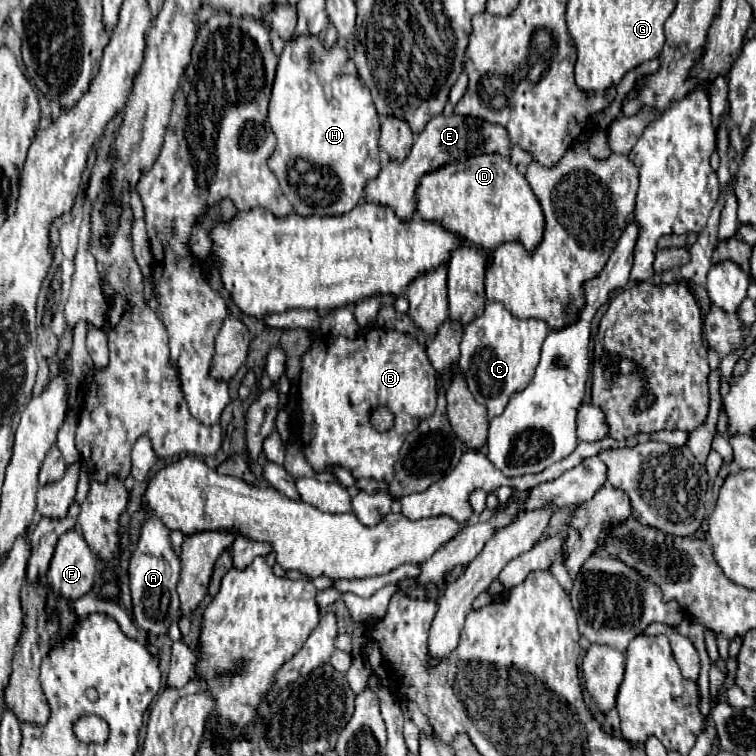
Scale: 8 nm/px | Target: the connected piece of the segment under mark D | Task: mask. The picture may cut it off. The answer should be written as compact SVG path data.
M483 154L465 162L445 164L419 180L419 188L415 190L417 214L423 220L443 224L447 230L485 252L515 238L521 240L527 250L533 250L543 238L545 218L525 180L525 172L526 166L514 166L499 154Z

